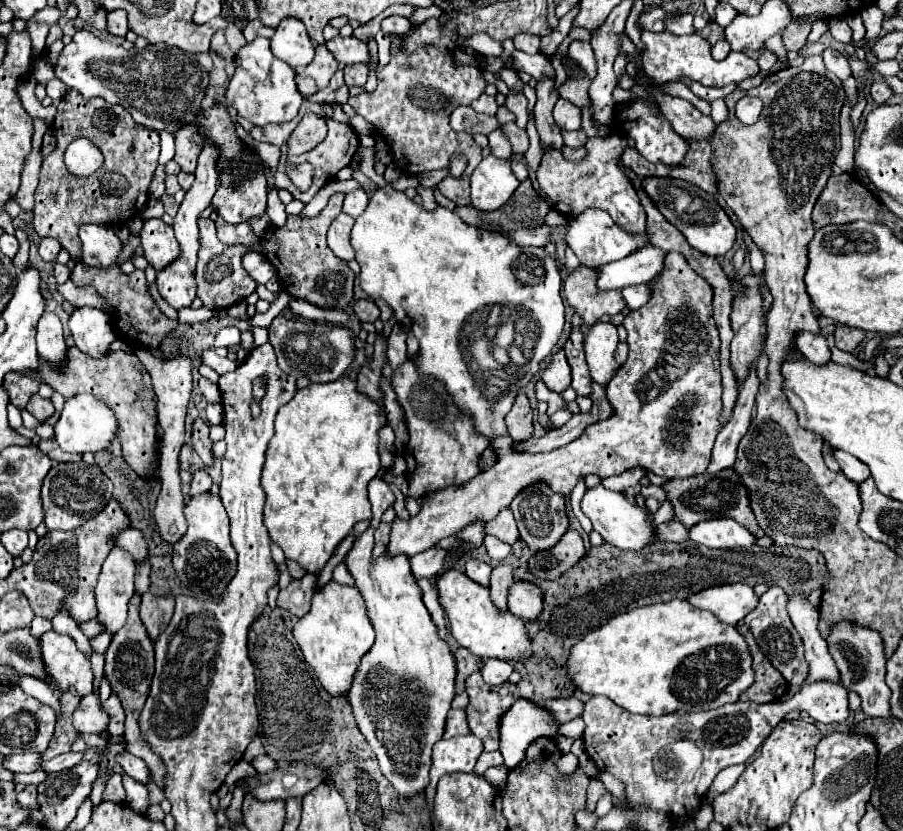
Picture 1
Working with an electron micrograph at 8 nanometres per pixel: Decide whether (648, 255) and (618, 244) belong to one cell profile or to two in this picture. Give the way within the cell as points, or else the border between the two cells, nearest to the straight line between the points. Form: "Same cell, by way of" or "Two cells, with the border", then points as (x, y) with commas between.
Two cells, with the border (596, 269), (605, 264), (621, 260), (621, 258), (625, 258), (631, 252), (646, 246), (648, 243)

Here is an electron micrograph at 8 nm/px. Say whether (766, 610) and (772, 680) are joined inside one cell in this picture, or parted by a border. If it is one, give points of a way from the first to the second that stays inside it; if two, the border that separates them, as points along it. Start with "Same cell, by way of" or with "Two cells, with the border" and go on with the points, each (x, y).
Two cells, with the border (742, 623), (745, 623), (751, 629), (755, 642), (757, 642), (761, 652), (765, 654), (771, 661), (771, 664), (785, 677), (790, 687)

